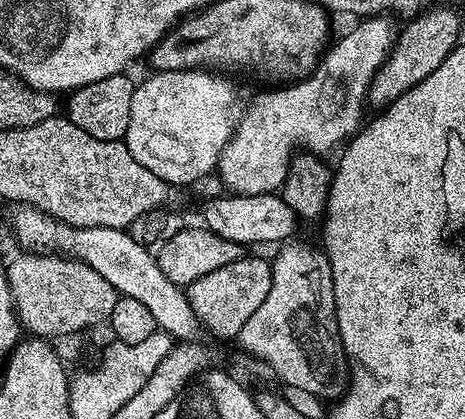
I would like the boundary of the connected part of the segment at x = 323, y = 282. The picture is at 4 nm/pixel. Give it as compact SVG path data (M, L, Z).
M281 243L278 248L280 253L271 257L270 291L266 293L262 306L258 306L258 310L250 314L246 326L242 326L238 343L244 347L241 349L247 355L260 361L271 375L273 372L281 385L298 386L309 394L319 396L321 401L332 402L344 395L350 379L350 356L344 351L338 330L332 267L319 247L294 243Z

